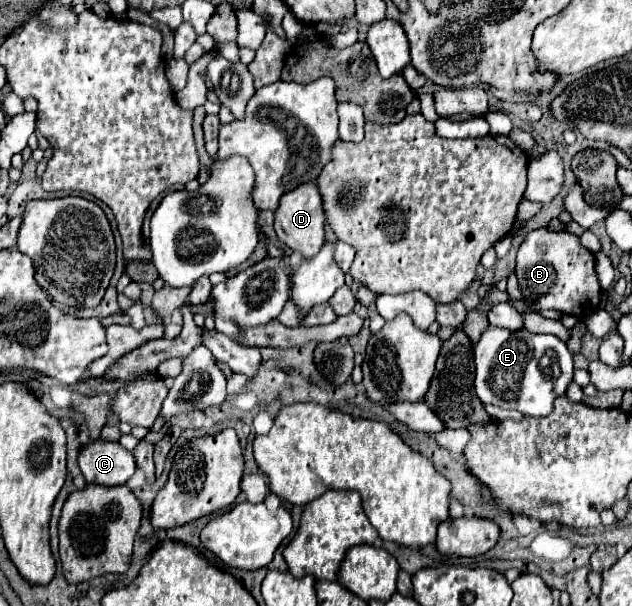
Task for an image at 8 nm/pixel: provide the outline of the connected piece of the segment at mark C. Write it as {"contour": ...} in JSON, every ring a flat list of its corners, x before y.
{"contour":[[92,441,78,455,78,467,86,479,86,485,116,487,124,485,136,471,132,453,120,447,120,443]]}

